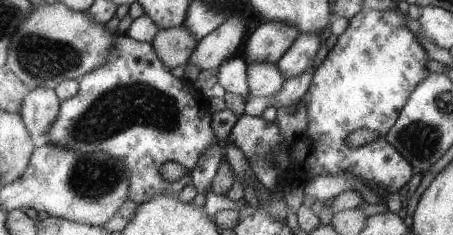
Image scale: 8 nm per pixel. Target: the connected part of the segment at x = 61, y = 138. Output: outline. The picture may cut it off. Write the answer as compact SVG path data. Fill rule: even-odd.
M116 32L115 36L115 45L111 48L109 55L107 56L106 62L98 68L95 68L93 71L87 72L82 76L77 78L79 81L79 91L76 96L73 96L71 99L61 102L61 110L59 112L59 118L56 119L55 124L51 127L47 137L49 138L48 143L54 143L57 145L62 145L67 149L74 149L76 152L81 153L95 153L95 152L107 152L109 155L112 155L114 158L117 158L126 168L127 173L129 174L129 199L136 202L136 204L141 205L142 203L147 203L156 195L168 195L169 193L178 194L182 191L185 186L188 186L191 181L190 173L196 168L200 156L208 150L212 145L217 144L216 134L214 130L210 127L212 120L212 115L209 108L209 99L206 98L203 93L194 87L194 84L184 78L176 78L172 75L170 69L163 63L158 53L155 51L151 43L140 42L134 40L132 37L129 37L126 33L121 34ZM165 162L176 162L180 166L186 168L186 174L180 180L170 183L164 178L162 178L159 173L160 167Z

